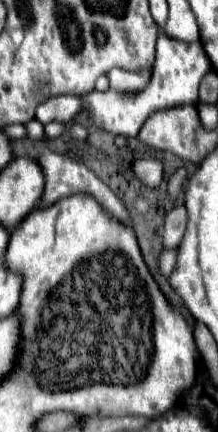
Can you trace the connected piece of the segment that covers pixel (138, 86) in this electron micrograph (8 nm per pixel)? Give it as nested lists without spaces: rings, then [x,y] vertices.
[[[112,69],[108,73],[110,77],[110,87],[114,91],[124,91],[124,93],[136,93],[142,91],[142,87],[148,85],[152,71],[150,69],[140,69],[140,71],[126,71],[126,69]]]

